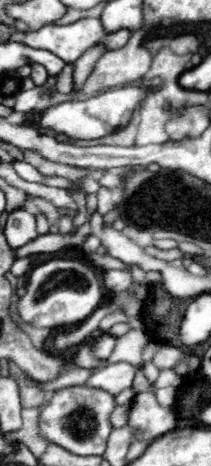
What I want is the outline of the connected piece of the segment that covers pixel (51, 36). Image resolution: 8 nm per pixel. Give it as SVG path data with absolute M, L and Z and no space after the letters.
M84 18L84 20L78 20L74 24L68 24L68 26L52 26L52 24L48 24L44 28L40 28L38 32L18 32L16 40L24 40L24 44L28 44L32 48L50 50L56 56L60 56L64 62L76 62L92 46L102 46L106 50L116 50L116 48L122 48L128 42L130 36L132 36L132 32L126 30L126 28L108 34L104 30L100 18Z

